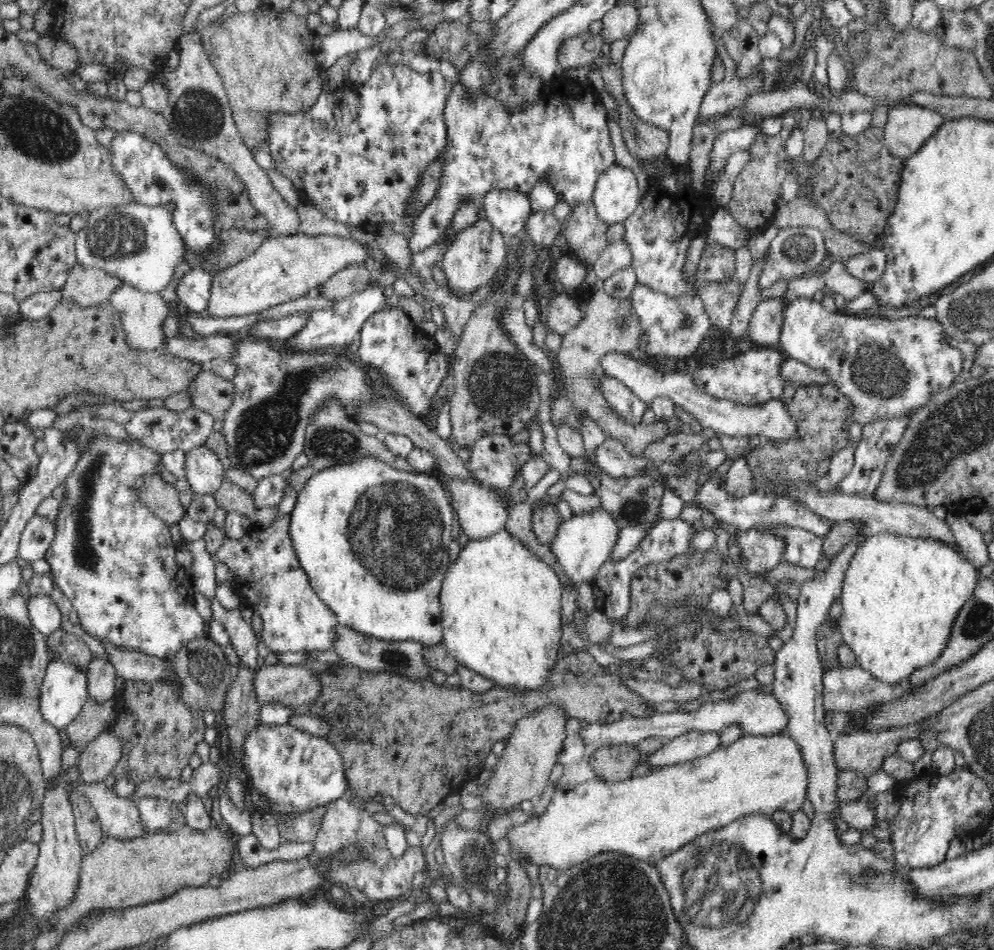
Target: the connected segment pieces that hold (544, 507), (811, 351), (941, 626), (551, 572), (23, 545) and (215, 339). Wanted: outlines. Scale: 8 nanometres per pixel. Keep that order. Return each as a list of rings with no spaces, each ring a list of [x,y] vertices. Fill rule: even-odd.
[[[543,500],[533,504],[531,524],[540,544],[549,545],[554,541],[563,522],[555,501]]]
[[[796,297],[783,298],[779,312],[781,316],[779,346],[788,357],[810,366],[814,370],[823,370],[829,376],[829,382],[839,387],[842,394],[848,396],[854,407],[854,421],[862,427],[872,420],[906,416],[924,407],[937,393],[948,388],[963,368],[964,357],[960,349],[946,343],[946,332],[936,318],[924,318],[919,315],[906,316],[903,319],[889,320],[856,314],[829,312],[814,299]]]
[[[893,532],[868,535],[854,553],[849,567],[846,569],[841,588],[842,611],[838,625],[840,633],[842,633],[842,640],[850,650],[853,650],[857,664],[862,666],[864,670],[872,672],[876,679],[883,680],[886,683],[897,683],[900,679],[912,678],[920,668],[924,668],[925,665],[933,662],[933,659],[941,654],[941,650],[949,638],[949,631],[952,630],[952,624],[965,602],[972,596],[973,590],[976,588],[976,582],[978,582],[978,570],[968,561],[960,549],[953,544],[949,545],[945,540],[938,540],[931,538],[931,536],[899,535]]]
[[[507,528],[502,531],[488,536],[488,538],[469,540],[466,548],[460,552],[458,560],[450,566],[450,572],[445,571],[444,582],[440,582],[440,624],[442,624],[442,643],[459,662],[460,665],[465,666],[478,675],[492,681],[494,685],[501,685],[502,687],[518,687],[518,689],[533,689],[540,687],[544,683],[548,683],[550,678],[550,667],[557,661],[557,659],[564,652],[563,635],[562,635],[562,605],[563,586],[560,582],[560,577],[556,571],[540,557],[534,554],[531,550],[524,547],[521,540],[516,539]]]
[[[36,513],[27,523],[19,542],[19,556],[21,563],[34,562],[45,558],[56,537],[54,522]]]
[[[208,335],[202,340],[186,337],[164,338],[164,352],[194,362],[210,362],[214,358],[230,361],[234,354],[234,340],[230,336]]]

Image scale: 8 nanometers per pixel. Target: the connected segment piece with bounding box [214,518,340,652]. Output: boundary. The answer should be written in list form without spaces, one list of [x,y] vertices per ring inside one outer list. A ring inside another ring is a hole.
[[[276,518],[270,528],[258,534],[254,546],[244,540],[224,542],[214,553],[218,562],[224,562],[228,570],[240,578],[244,600],[260,614],[264,622],[262,640],[272,652],[330,650],[338,638],[339,618],[311,587],[295,551],[290,535],[290,518]]]

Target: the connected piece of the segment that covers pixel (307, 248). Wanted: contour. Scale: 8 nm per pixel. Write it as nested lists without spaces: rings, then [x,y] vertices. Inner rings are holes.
[[[302,232],[292,236],[274,233],[266,238],[254,254],[217,271],[211,286],[208,316],[228,318],[270,310],[276,304],[300,295],[317,283],[327,282],[327,279],[350,264],[365,264],[371,254],[366,243],[351,238],[324,234],[308,236]]]

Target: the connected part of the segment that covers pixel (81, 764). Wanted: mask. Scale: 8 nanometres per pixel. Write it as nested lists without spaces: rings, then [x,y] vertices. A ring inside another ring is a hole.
[[[106,730],[88,742],[76,762],[80,778],[86,783],[104,781],[122,758],[123,746],[120,741],[113,732]]]

